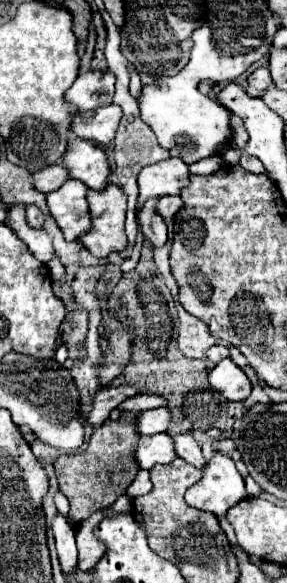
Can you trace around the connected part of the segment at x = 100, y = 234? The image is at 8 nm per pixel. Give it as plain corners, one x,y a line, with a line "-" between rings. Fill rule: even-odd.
110,184
104,190
88,190
92,230
80,236
80,242
96,258
106,258
110,252
120,252
126,248
124,234
124,214
126,196
124,192

